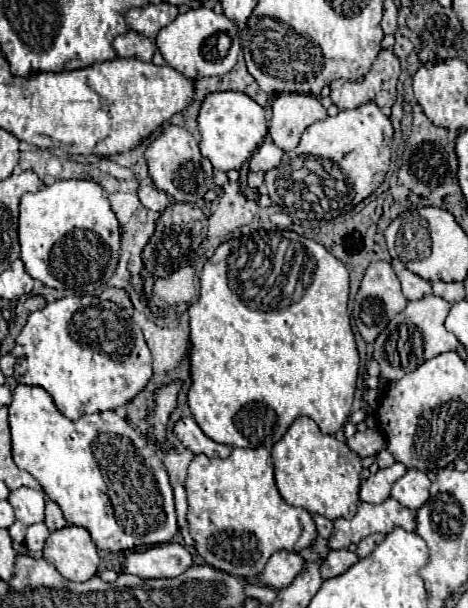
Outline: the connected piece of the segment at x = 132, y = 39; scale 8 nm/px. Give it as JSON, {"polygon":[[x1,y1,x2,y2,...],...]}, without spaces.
{"polygon":[[133,30,117,36,113,40,113,48,119,58,137,58,143,62,151,62,151,56,155,52,155,44,151,42,151,38,141,36]]}

